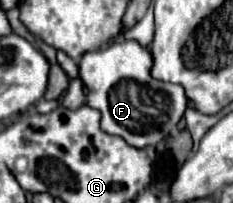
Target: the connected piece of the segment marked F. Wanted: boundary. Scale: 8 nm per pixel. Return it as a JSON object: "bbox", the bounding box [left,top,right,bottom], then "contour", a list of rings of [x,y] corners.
{"bbox":[79,40,187,148],"contour":[[[135,40],[113,42],[107,48],[85,52],[79,60],[79,78],[87,88],[87,106],[101,112],[101,128],[121,136],[127,144],[145,148],[155,146],[177,130],[187,98],[181,86],[151,78],[151,54]]]}

